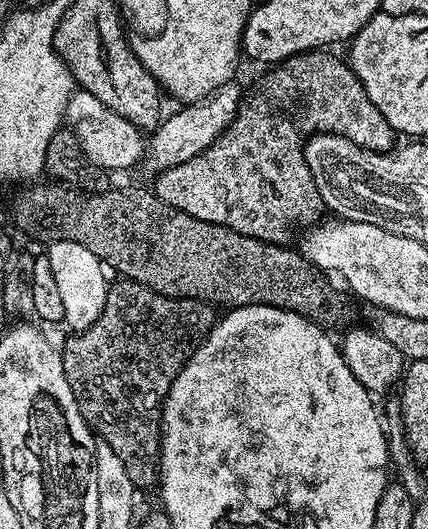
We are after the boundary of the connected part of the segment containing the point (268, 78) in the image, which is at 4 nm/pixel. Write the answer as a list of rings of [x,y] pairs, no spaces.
[[[324,48],[308,50],[305,54],[295,54],[273,65],[269,69],[272,71],[261,80],[260,87],[249,98],[247,95],[243,99],[234,121],[216,137],[210,148],[155,175],[154,193],[170,204],[170,208],[185,210],[198,220],[225,226],[234,232],[242,232],[242,236],[254,236],[263,242],[287,243],[288,233],[292,230],[292,214],[296,218],[308,218],[322,210],[304,159],[304,144],[309,136],[338,134],[379,154],[393,149],[398,142],[396,131],[386,124],[386,116],[372,106],[370,96],[366,96],[364,86],[352,67],[341,55],[339,58],[336,54],[328,53],[332,52]]]

